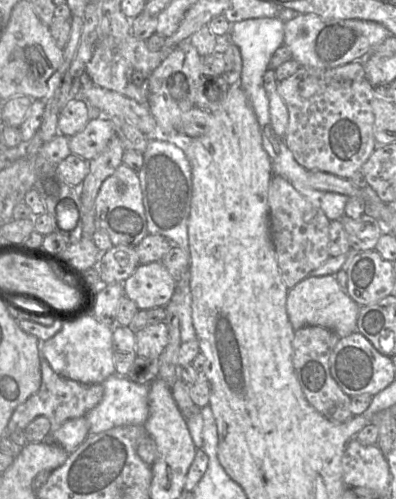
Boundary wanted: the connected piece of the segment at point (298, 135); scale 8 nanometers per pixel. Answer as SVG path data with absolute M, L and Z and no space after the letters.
M353 61L335 68L300 66L291 76L277 83L276 91L289 113L284 141L295 160L308 171L323 171L349 179L361 169L378 146L374 138L372 110L375 87L367 80L362 61Z

